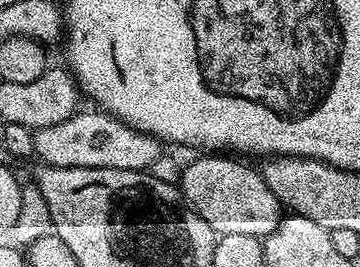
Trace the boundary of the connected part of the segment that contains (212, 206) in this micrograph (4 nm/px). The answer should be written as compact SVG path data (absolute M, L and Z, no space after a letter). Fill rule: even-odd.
M199 155L196 161L182 166L177 182L183 200L191 206L219 237L249 235L260 239L274 231L281 220L277 195L269 191L262 172L242 165L242 160L227 155ZM235 160L235 161L230 161Z

